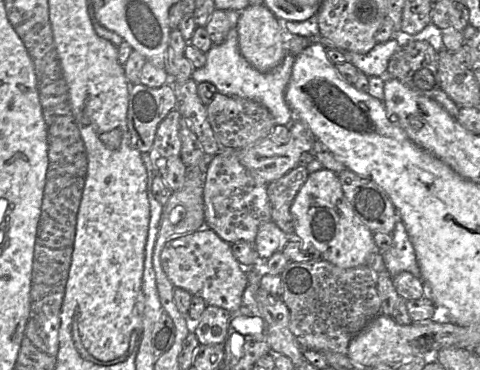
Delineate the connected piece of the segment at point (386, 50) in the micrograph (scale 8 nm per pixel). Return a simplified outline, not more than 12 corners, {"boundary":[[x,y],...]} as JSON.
{"boundary":[[402,33],[377,43],[368,53],[339,50],[367,77],[386,77]]}

